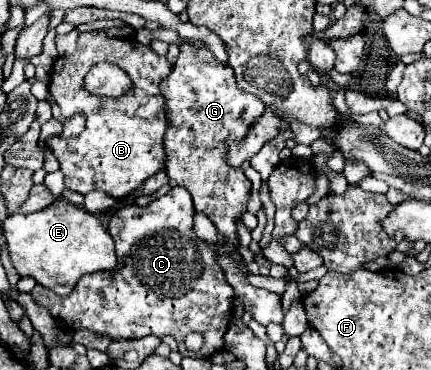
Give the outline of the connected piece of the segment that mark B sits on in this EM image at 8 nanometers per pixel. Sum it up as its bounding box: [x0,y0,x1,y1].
[47,31,171,199]

